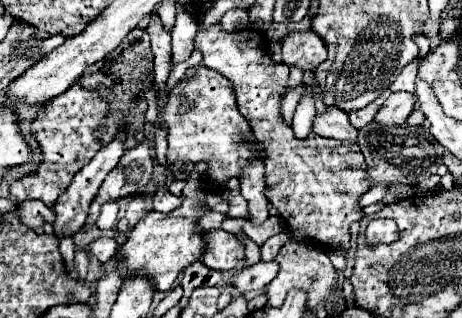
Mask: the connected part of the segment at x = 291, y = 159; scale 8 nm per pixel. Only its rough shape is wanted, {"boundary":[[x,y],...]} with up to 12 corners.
{"boundary":[[199,26],[267,152],[289,228],[347,254],[369,190],[357,142],[301,140],[281,116],[289,68],[255,30]]}

